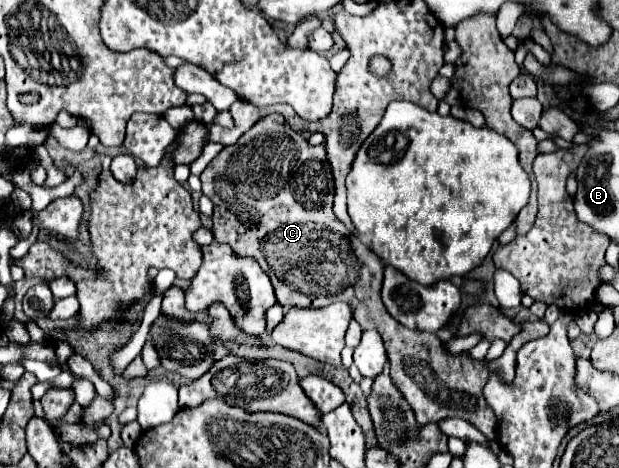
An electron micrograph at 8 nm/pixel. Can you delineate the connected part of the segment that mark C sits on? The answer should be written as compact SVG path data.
M272 115L262 117L262 119L260 119L250 131L246 131L234 145L224 147L224 149L216 155L216 159L212 159L210 165L202 171L200 179L202 179L202 193L204 193L206 197L210 197L212 203L214 203L214 215L212 215L212 221L214 221L214 225L212 225L214 239L216 239L218 243L230 245L232 251L234 251L238 257L252 257L252 259L256 259L258 265L262 267L262 271L266 271L266 275L270 275L270 281L272 281L274 291L276 291L276 299L278 299L278 303L280 303L282 307L314 307L314 309L320 309L320 307L328 307L328 305L332 305L332 303L336 303L336 301L348 303L350 309L354 311L354 319L358 321L358 325L360 325L362 329L376 329L376 331L382 335L382 341L384 341L384 347L386 347L386 355L388 355L388 361L390 361L392 381L394 381L396 389L402 393L404 401L410 403L418 425L440 423L442 419L448 419L448 417L462 417L462 419L474 423L490 441L496 439L494 411L490 411L490 405L486 403L482 389L484 389L484 385L488 383L488 379L490 379L492 373L498 373L504 383L512 383L512 379L514 379L514 369L516 369L516 353L518 353L518 349L520 349L524 343L532 341L532 339L538 339L538 337L542 337L542 335L548 335L549 326L546 325L544 319L534 321L534 323L530 323L530 321L528 321L528 323L522 323L522 331L512 337L512 341L508 343L508 347L506 347L506 351L502 353L502 357L498 357L498 359L494 359L494 361L486 361L486 359L476 361L476 359L472 359L466 351L464 351L464 353L458 353L458 355L452 355L452 353L446 349L446 345L440 341L438 335L434 335L434 333L422 333L422 331L410 331L410 329L406 329L402 323L398 323L398 321L386 311L386 307L384 307L384 303L382 303L382 299L380 299L384 263L360 241L358 235L350 233L350 231L346 229L346 225L342 225L342 221L336 219L336 215L334 215L334 211L332 211L332 205L334 205L334 179L332 179L332 167L330 167L330 161L328 161L326 145L322 143L322 145L318 145L318 147L310 147L310 143L308 143L298 131L290 129L290 127L288 127L284 121L280 121L280 117L276 117L276 115L274 115L274 117L272 117Z

